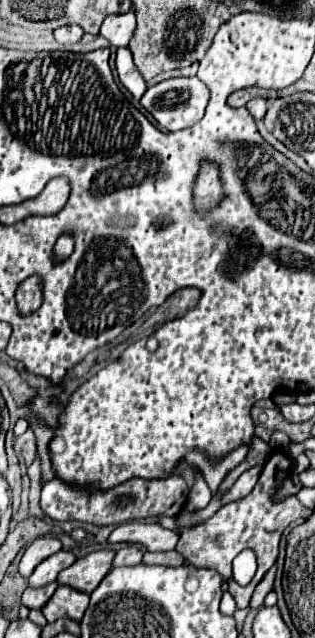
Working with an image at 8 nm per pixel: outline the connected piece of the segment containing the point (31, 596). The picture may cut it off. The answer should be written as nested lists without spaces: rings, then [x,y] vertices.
[[[56,582],[44,586],[44,588],[26,588],[22,594],[22,606],[30,610],[42,610],[42,606],[52,598],[54,590],[58,588]]]

